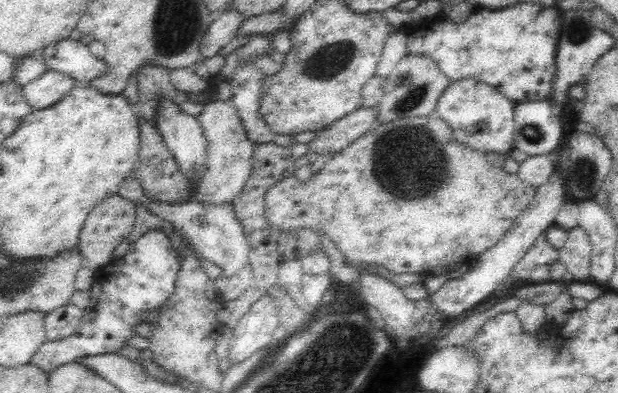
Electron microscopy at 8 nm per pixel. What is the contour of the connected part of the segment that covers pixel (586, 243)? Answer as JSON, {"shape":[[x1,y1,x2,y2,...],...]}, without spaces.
{"shape":[[579,225,567,230,564,247,559,250,558,263,565,265,574,281,591,283,591,241,588,233]]}

